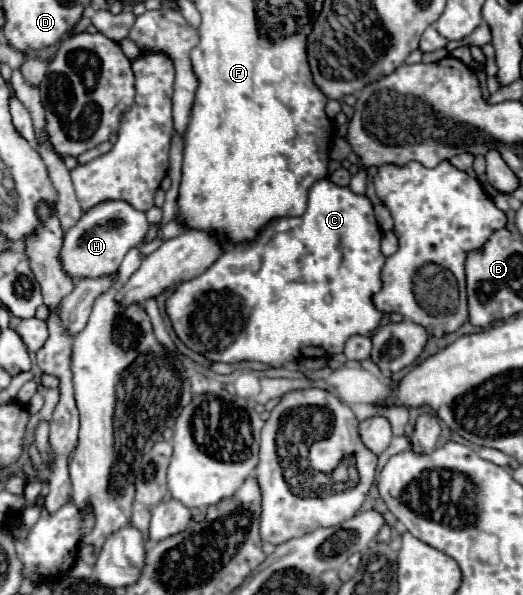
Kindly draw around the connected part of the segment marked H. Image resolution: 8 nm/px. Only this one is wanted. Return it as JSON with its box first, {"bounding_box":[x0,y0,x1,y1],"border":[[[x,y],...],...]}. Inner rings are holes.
{"bounding_box":[61,200,149,278],"border":[[[107,200],[103,204],[97,204],[95,208],[87,210],[81,220],[65,234],[65,242],[61,248],[61,260],[63,268],[71,276],[83,276],[83,278],[101,278],[113,274],[123,256],[133,248],[139,246],[149,230],[149,222],[145,218],[145,212],[135,210],[125,200]]]}

